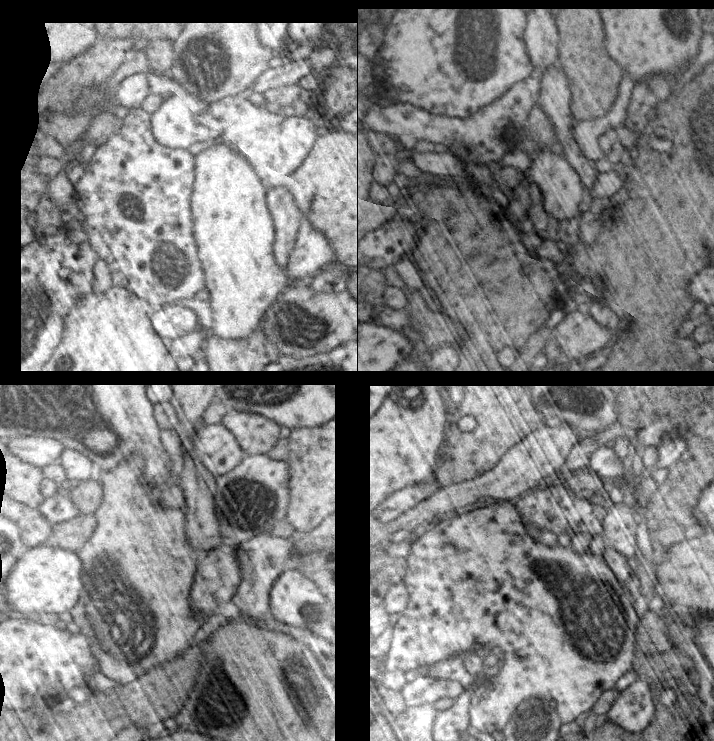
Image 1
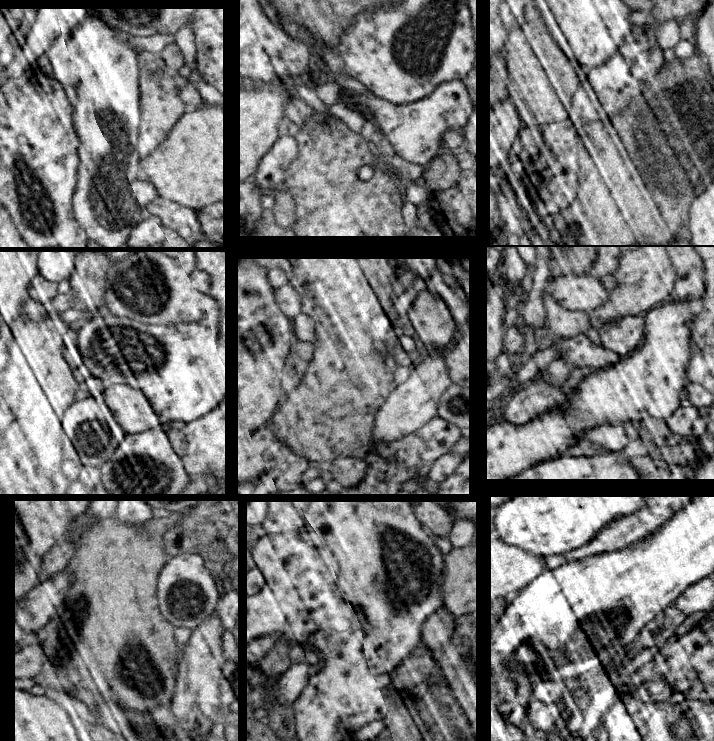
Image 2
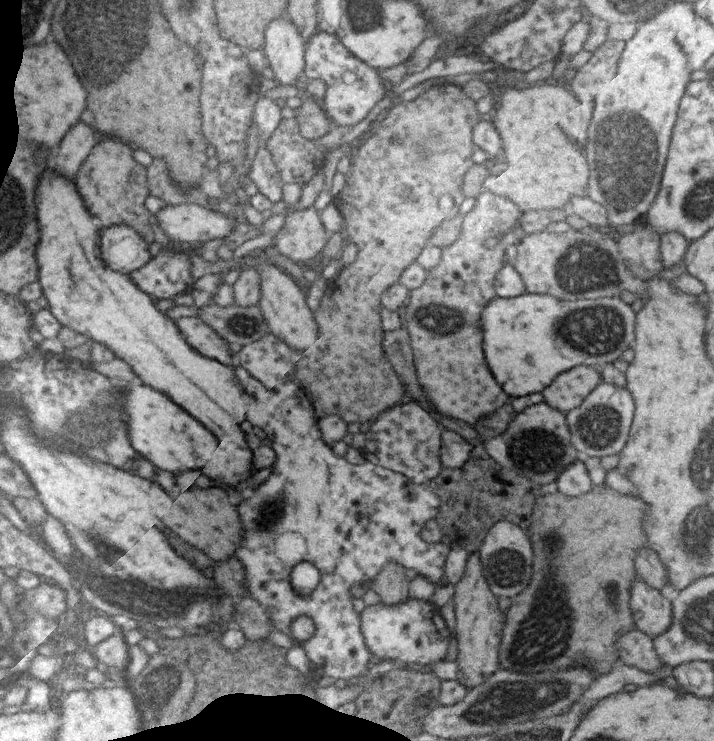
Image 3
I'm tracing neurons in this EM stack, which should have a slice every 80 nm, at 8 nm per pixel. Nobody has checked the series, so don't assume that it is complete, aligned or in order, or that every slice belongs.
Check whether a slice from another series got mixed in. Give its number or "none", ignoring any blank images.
none

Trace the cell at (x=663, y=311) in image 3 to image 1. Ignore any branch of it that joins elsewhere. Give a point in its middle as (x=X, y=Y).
(x=140, y=568)

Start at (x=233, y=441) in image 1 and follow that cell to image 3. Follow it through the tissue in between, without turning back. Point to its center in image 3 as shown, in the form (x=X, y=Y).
(x=598, y=427)

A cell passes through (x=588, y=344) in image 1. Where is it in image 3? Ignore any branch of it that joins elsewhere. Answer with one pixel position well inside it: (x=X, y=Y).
(x=303, y=237)

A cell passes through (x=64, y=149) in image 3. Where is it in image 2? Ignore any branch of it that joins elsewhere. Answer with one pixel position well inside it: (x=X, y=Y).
(x=689, y=283)

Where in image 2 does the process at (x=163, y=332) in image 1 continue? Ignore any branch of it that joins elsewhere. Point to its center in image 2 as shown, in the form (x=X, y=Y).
(x=57, y=262)

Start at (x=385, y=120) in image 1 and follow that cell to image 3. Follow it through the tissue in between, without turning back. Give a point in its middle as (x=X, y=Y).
(x=354, y=90)

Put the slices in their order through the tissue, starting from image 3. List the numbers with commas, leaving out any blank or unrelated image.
3, 2, 1

